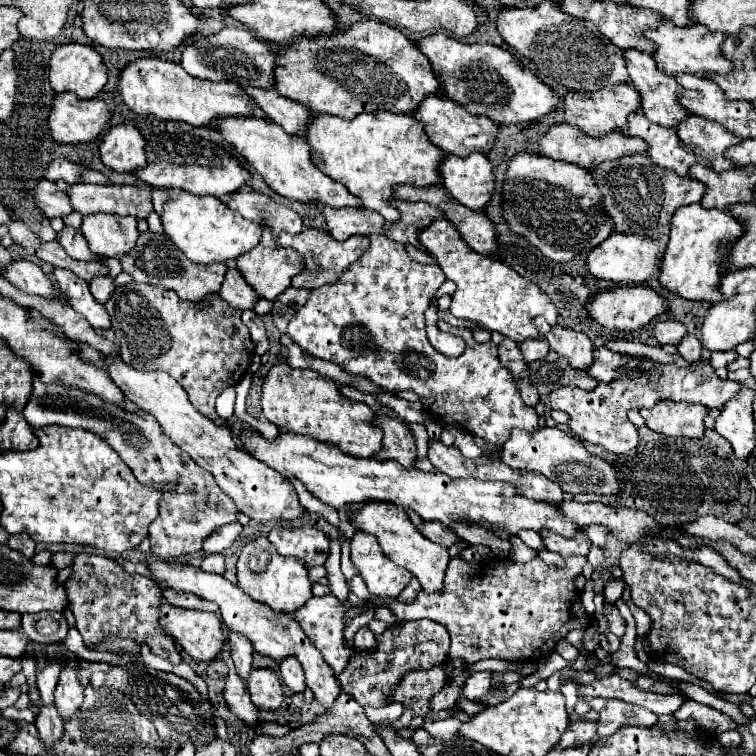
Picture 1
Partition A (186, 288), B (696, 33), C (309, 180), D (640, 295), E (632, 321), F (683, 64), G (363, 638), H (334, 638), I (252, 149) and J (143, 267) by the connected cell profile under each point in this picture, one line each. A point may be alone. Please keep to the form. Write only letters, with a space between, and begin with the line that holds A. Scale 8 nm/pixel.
A J
B F
C I
D E
G
H

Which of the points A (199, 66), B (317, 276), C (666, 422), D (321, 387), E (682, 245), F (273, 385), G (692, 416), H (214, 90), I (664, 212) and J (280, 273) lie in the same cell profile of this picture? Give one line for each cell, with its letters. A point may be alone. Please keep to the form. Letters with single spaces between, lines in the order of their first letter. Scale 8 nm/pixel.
A
B
C G
D F
E
H
I
J

